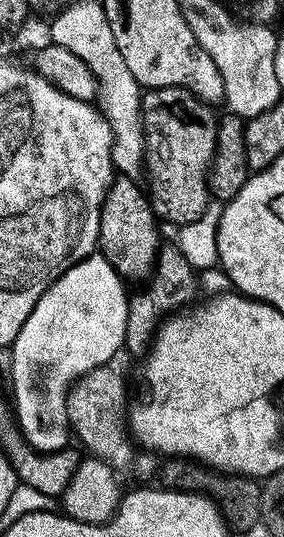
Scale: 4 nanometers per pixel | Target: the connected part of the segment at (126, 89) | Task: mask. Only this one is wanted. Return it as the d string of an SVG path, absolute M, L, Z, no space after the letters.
M93 45L93 53L89 53L89 57L84 57L83 63L87 63L88 68L93 65L90 70L97 77L99 101L105 104L103 107L100 106L99 112L113 132L111 145L113 168L118 174L137 179L142 176L145 168L145 132L141 114L143 89L138 85L135 75L127 71L127 63L123 63L123 57L117 57L117 50L119 47L109 49L109 53L105 53L105 45Z

